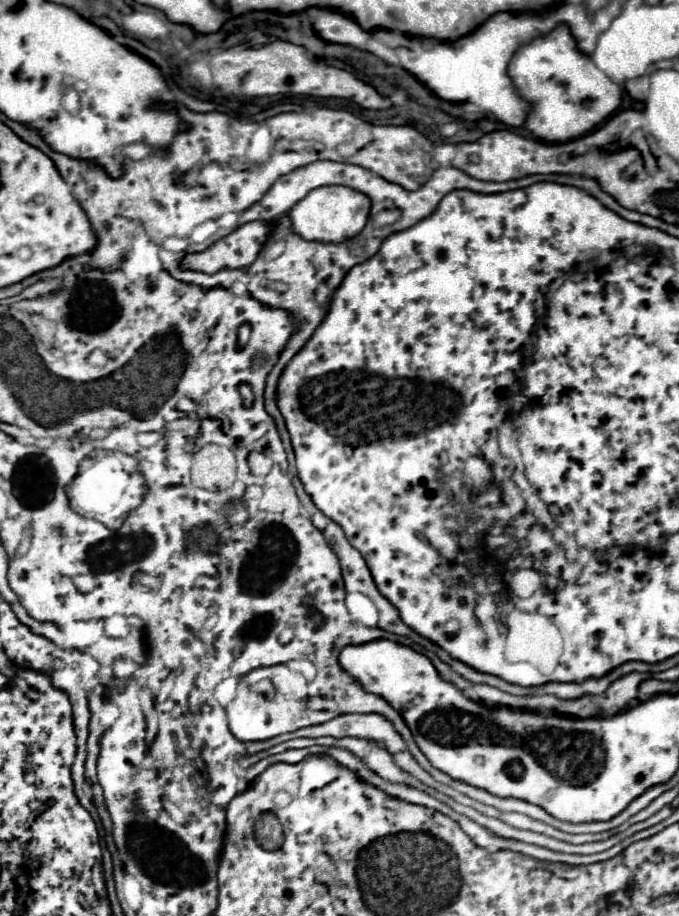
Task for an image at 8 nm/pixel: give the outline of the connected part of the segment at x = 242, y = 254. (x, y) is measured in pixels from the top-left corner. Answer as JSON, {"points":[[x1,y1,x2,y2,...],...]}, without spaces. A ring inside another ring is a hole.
{"points":[[253,221,237,227,233,233,215,241,201,253,187,253,181,259,181,269,201,273,217,273,221,269,241,269,255,261,271,227,265,221]]}

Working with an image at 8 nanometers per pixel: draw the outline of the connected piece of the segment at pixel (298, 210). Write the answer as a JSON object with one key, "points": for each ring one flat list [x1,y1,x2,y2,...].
{"points":[[317,187,291,209,293,231,307,241,341,243,349,237,355,237,365,227,369,207,369,199,363,193,353,191,349,187]]}

